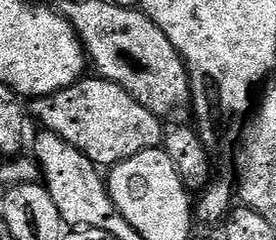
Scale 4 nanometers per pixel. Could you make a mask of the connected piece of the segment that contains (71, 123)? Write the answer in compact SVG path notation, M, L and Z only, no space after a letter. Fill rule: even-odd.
M99 77L88 78L81 78L53 95L31 100L31 118L35 122L37 119L41 128L55 131L101 169L117 167L130 157L157 150L163 144L165 124L161 116L150 113L146 105L138 105L117 83Z

